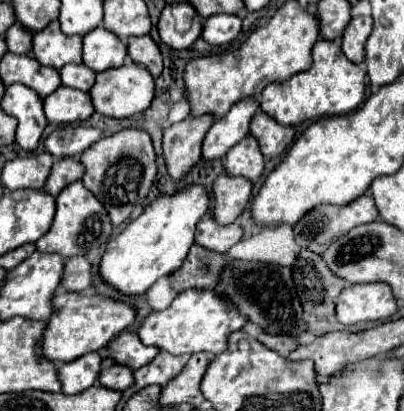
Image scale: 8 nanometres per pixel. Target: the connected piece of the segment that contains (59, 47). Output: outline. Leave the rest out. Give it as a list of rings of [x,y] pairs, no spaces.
[[[50,22],[32,38],[32,54],[42,66],[60,70],[66,64],[82,62],[82,38],[60,32],[60,22]]]

